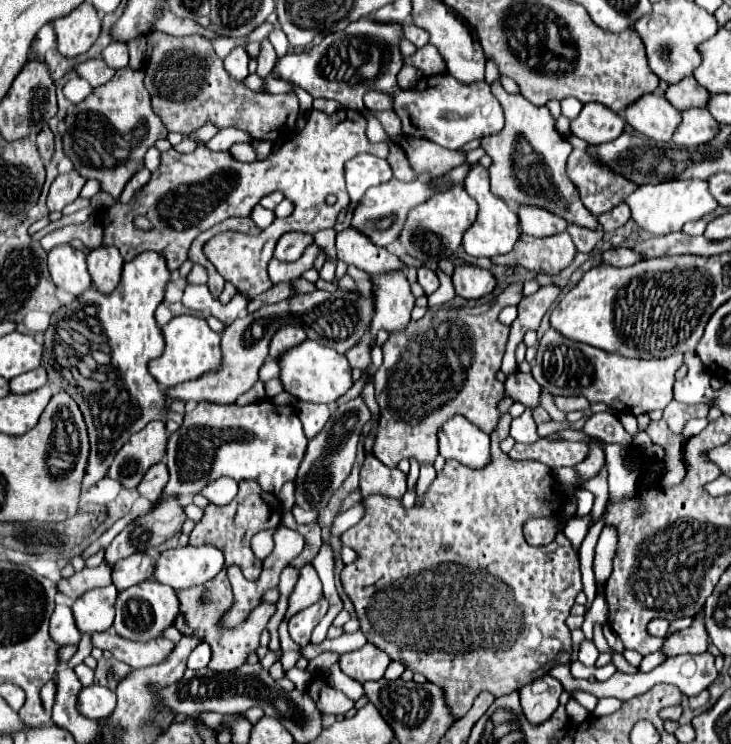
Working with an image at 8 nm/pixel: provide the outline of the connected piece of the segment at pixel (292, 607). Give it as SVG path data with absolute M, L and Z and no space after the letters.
M305 565L299 571L299 581L289 595L289 607L287 607L285 619L291 619L295 613L299 613L301 609L307 609L309 605L317 603L321 597L323 597L321 581L319 581L315 569L311 565Z

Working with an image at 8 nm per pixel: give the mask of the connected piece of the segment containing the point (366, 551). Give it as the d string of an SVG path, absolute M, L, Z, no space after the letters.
M503 413L503 417L499 417L499 423L491 433L491 461L483 469L471 469L471 467L461 465L455 459L447 459L445 467L437 473L435 481L429 485L427 493L423 495L421 505L415 505L411 509L405 509L401 499L393 499L387 495L369 495L367 499L363 499L365 515L361 517L361 521L341 535L341 543L351 547L357 553L357 559L351 565L343 567L341 585L347 593L347 597L355 605L355 613L359 617L361 631L365 633L367 641L373 643L375 647L383 649L393 661L403 663L413 673L423 673L433 685L437 685L443 691L445 705L449 707L455 721L461 719L469 711L477 693L489 691L495 697L501 697L501 695L519 691L523 685L543 677L547 673L547 669L551 671L557 665L571 663L573 645L571 645L571 631L567 629L565 619L569 617L569 611L575 603L577 593L581 593L581 589L583 589L581 571L579 571L579 555L573 551L571 541L563 533L557 533L555 541L551 545L541 545L541 547L527 545L527 541L523 537L523 523L527 519L557 515L561 511L561 505L567 501L567 495L557 487L553 473L547 465L533 463L533 461L531 463L529 461L513 461L509 455L505 455L499 449L501 441L505 437L509 437L509 427L511 427L511 415Z

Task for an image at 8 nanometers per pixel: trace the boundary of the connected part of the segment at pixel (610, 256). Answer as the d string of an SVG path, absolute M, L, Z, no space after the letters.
M611 247L603 253L603 263L615 265L615 267L629 267L641 259L645 259L645 255L641 255L633 249L627 249L627 247Z

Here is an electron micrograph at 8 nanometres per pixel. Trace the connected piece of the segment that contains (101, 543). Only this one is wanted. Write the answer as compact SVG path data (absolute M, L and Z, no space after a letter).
M128 513L123 518L119 519L108 531L84 550L82 557L86 560L99 550L107 548L111 544L112 540L135 518L136 516L134 514Z

